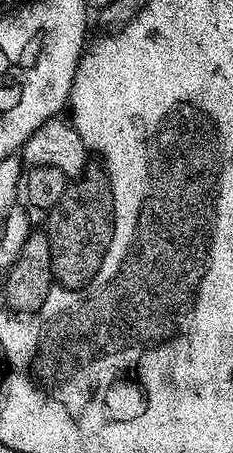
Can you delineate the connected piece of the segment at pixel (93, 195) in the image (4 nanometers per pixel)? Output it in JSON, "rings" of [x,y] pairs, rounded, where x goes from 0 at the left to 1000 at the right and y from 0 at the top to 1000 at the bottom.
{"rings":[[[373,366],[348,391],[288,402],[275,435],[193,477],[189,508],[215,543],[232,623],[300,642],[348,642],[412,611],[489,512],[494,453],[476,444],[472,400],[451,375],[408,369]]]}

